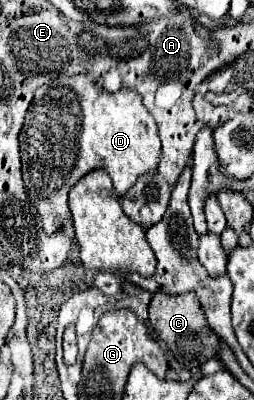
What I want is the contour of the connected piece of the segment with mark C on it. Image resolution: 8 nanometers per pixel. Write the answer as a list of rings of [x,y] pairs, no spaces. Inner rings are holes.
[[[161,292],[153,294],[149,304],[149,324],[155,330],[157,338],[163,340],[167,348],[179,356],[179,362],[183,368],[189,368],[191,372],[195,372],[203,362],[217,358],[217,348],[221,346],[221,340],[207,326],[199,300],[193,292],[179,294],[179,296],[165,296]]]

